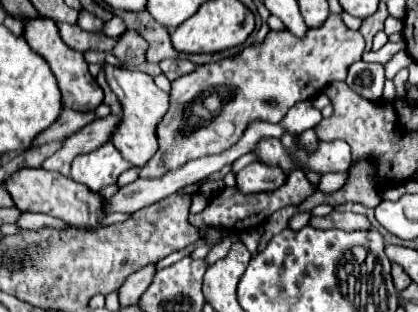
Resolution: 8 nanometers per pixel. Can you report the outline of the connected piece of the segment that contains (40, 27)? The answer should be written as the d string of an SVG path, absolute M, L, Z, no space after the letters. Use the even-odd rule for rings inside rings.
M36 17L36 19L30 19L26 21L24 25L24 39L28 41L28 45L38 53L42 55L52 73L56 75L58 79L58 87L62 91L62 99L64 99L64 107L70 107L74 111L94 111L104 95L102 95L102 89L100 85L96 83L96 79L90 75L88 71L88 63L84 59L82 53L78 51L72 51L62 39L60 39L60 33L58 33L58 27L56 27L56 21L54 19L48 19L48 17Z

